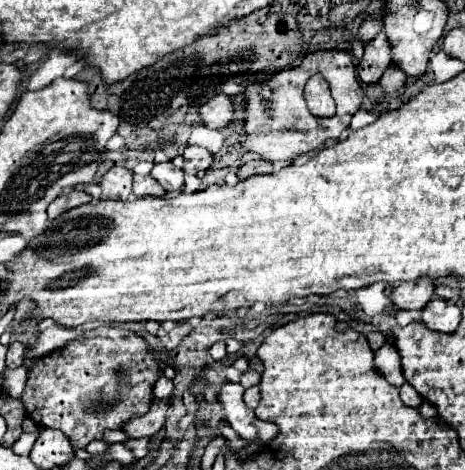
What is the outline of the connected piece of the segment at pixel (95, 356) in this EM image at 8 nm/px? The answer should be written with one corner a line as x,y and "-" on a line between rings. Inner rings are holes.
100,325
92,331
86,331
82,337
72,339
70,343
66,343
66,347
36,359
36,363
28,369
28,381
20,401
22,407
26,409
26,415
38,427
58,429
70,439
74,447
86,449
90,441
102,439
106,429
120,431
122,425
130,421
132,415
142,415
146,413
146,409
150,409
152,389
160,373
162,371
154,349
140,335
120,327
-
120,371
124,373
122,379
116,375

